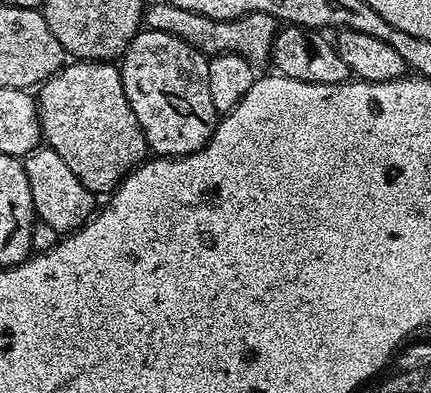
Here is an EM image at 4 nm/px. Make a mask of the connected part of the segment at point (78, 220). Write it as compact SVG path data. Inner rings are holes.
M46 144L36 146L29 154L23 155L26 180L30 180L30 190L34 208L39 221L50 224L60 236L79 230L97 209L98 202L92 193L70 172L69 166L62 161L62 156Z

